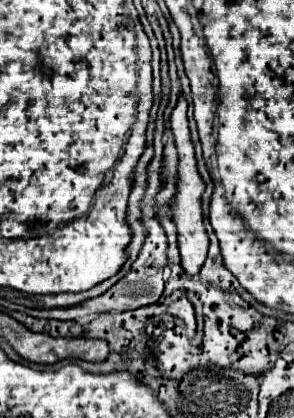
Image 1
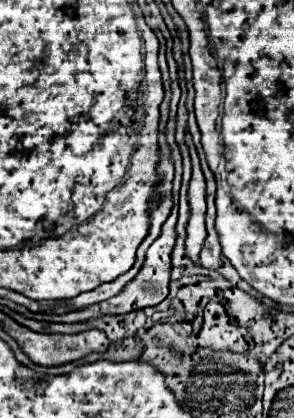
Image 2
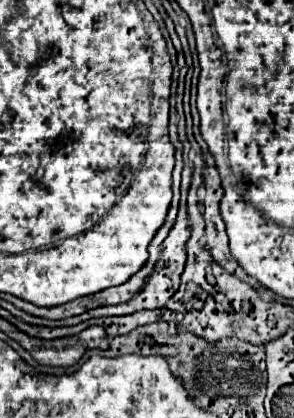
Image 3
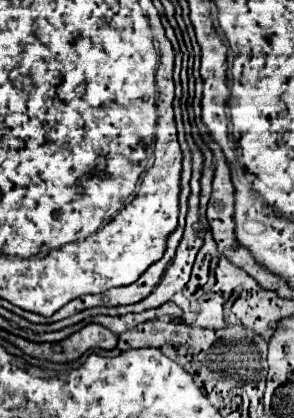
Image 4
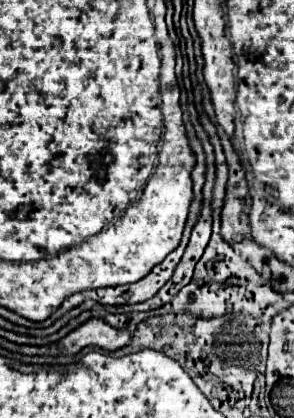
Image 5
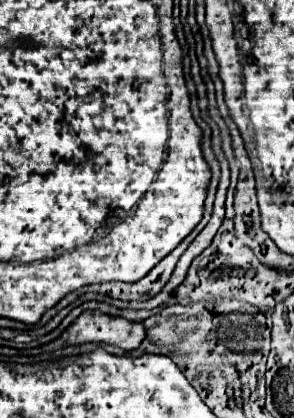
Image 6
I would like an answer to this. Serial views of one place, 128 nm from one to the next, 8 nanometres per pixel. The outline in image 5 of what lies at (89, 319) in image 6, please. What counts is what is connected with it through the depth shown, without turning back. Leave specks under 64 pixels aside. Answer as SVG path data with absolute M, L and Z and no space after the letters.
M90 318L80 328L72 330L60 344L64 346L66 356L78 354L86 346L100 346L108 352L114 352L130 342L128 330L116 330L100 318Z

